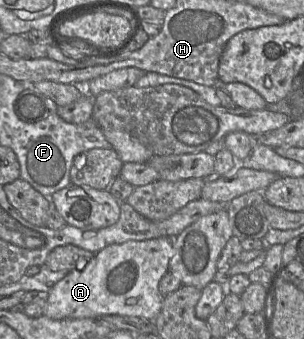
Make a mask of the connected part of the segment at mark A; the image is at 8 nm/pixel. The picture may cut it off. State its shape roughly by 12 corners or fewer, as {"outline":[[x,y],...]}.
{"outline":[[174,238],[109,245],[48,292],[54,320],[154,321]]}

